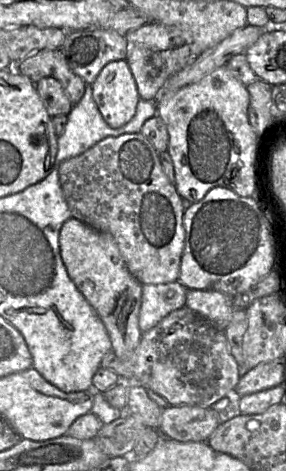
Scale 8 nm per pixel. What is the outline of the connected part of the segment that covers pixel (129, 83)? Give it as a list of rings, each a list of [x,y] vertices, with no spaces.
[[[126,60],[106,64],[92,83],[92,94],[102,117],[114,129],[133,118],[140,100]]]

